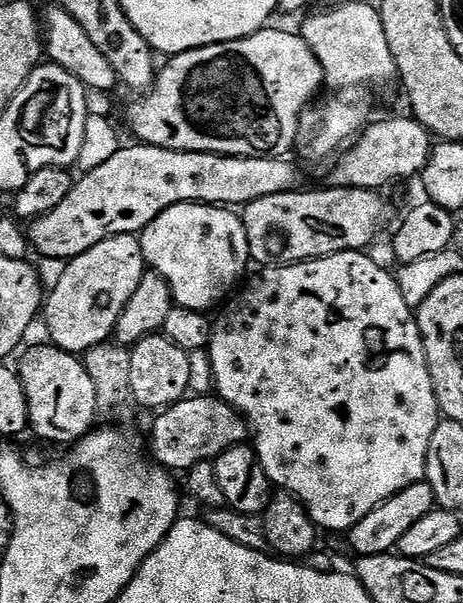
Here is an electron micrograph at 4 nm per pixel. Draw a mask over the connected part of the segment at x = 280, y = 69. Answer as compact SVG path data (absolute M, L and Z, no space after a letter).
M264 28L253 32L244 38L232 42L218 42L212 46L202 46L189 52L181 52L166 59L167 67L160 69L155 76L155 84L142 95L140 102L131 102L127 106L127 126L136 134L140 143L148 146L160 146L166 150L183 150L194 154L228 154L234 158L269 158L272 156L290 155L295 141L299 138L299 125L303 122L303 109L319 94L319 89L324 89L323 69L313 56L313 48L303 38L302 33L291 30L271 30Z

